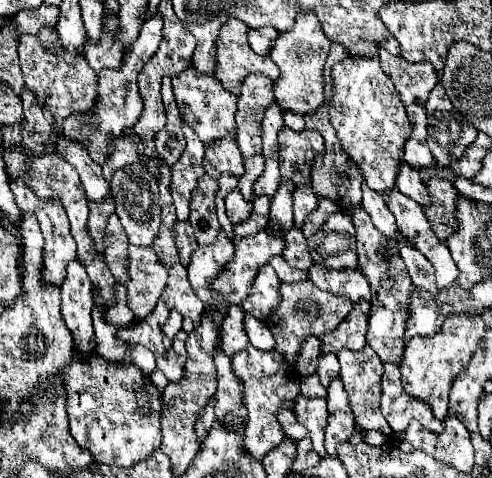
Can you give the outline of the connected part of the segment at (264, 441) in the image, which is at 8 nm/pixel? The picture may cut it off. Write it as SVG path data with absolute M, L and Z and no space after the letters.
M253 346L237 352L233 356L233 372L243 380L245 386L245 406L249 412L249 422L245 428L245 450L251 452L255 458L263 458L271 448L275 448L285 436L283 428L279 428L279 420L275 420L275 412L279 408L295 408L295 400L299 396L299 380L301 376L287 366L279 352L267 350L259 352Z

